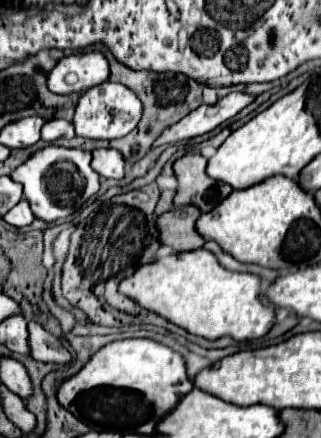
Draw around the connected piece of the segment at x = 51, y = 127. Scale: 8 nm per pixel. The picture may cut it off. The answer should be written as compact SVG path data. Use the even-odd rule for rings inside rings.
M67 120L45 122L43 130L41 130L41 140L45 140L45 142L55 142L57 138L73 138L73 136L75 136L73 126Z

